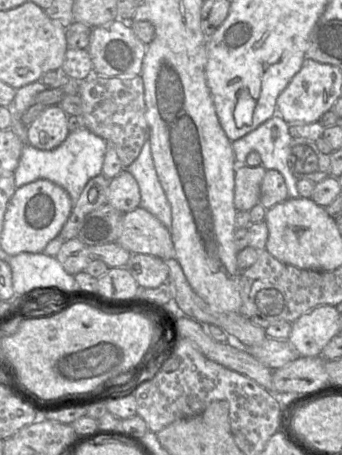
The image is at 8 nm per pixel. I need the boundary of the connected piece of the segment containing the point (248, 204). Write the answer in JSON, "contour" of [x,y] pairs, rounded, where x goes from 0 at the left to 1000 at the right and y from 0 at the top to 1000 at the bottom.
{"contour":[[[702,360],[693,365],[684,411],[684,453],[693,464],[731,464],[760,446],[760,409],[775,378],[766,363],[728,367]]]}

